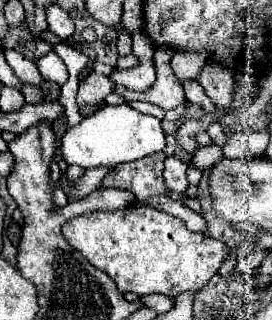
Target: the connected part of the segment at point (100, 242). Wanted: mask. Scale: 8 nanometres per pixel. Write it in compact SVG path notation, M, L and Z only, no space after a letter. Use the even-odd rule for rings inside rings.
M148 205L84 213L68 221L62 231L74 249L96 269L110 275L120 293L132 291L140 297L150 293L178 297L186 291L200 291L228 257L226 243L194 233L182 219Z

